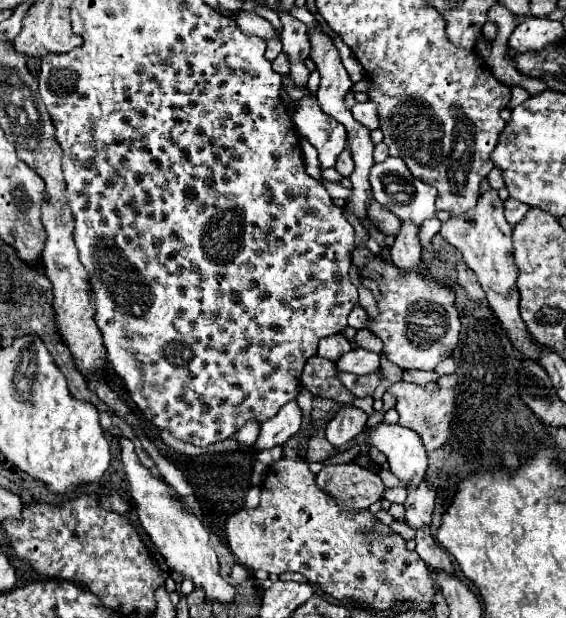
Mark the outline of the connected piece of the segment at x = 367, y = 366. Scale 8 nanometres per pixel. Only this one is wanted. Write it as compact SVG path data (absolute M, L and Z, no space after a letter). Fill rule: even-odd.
M352 349L336 361L338 369L357 375L367 375L380 367L380 355L364 349Z

